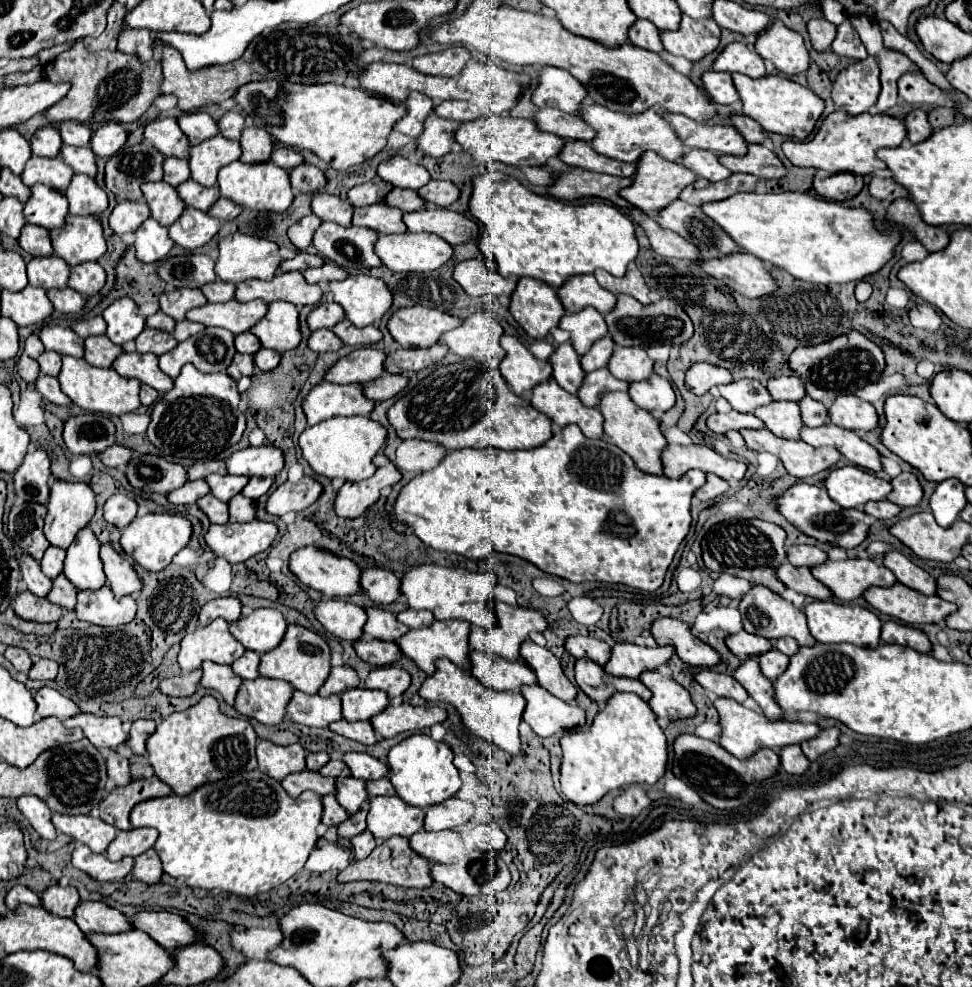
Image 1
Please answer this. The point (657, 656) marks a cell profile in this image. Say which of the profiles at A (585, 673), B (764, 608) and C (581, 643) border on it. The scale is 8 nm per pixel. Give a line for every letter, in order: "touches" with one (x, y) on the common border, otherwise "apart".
A: touches (617, 675)
B: apart
C: touches (608, 658)

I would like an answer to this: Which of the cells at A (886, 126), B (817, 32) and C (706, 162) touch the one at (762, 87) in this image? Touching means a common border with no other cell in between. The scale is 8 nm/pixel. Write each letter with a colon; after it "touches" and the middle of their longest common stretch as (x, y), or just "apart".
A: touches (804, 138)
B: apart
C: apart

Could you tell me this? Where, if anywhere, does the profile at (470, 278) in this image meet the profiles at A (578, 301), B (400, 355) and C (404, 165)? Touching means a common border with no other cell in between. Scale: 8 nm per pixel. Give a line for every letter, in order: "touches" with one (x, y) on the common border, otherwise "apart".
A: apart
B: apart
C: apart

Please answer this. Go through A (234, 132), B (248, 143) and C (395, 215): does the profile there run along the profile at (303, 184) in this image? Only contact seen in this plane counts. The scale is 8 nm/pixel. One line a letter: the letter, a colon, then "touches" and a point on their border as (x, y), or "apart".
A: apart
B: apart
C: apart

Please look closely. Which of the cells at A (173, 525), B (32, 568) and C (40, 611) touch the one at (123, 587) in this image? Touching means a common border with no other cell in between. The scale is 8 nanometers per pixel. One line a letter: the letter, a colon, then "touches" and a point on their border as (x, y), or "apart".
A: touches (128, 558)
B: apart
C: apart

